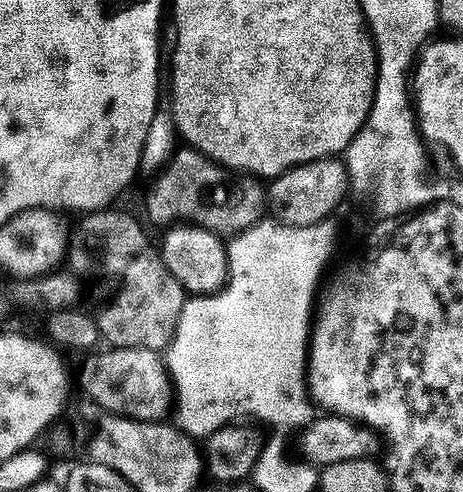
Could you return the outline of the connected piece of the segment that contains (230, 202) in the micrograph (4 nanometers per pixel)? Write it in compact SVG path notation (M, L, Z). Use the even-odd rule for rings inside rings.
M180 147L160 172L163 173L152 182L143 200L148 225L191 224L194 228L204 228L220 237L230 238L264 219L264 185L250 174L232 174L193 147Z

